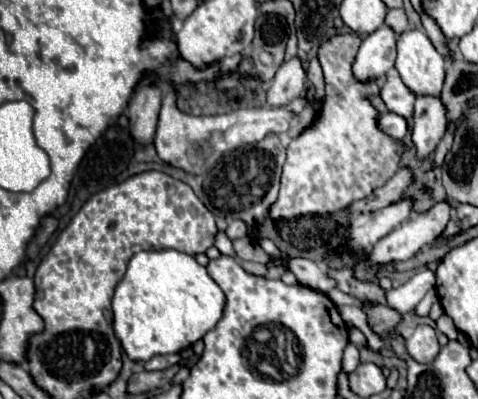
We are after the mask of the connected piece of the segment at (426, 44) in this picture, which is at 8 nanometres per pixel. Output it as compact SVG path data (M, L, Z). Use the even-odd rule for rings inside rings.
M412 28L398 38L396 68L402 82L416 94L438 96L444 84L444 58L436 52L424 30Z

